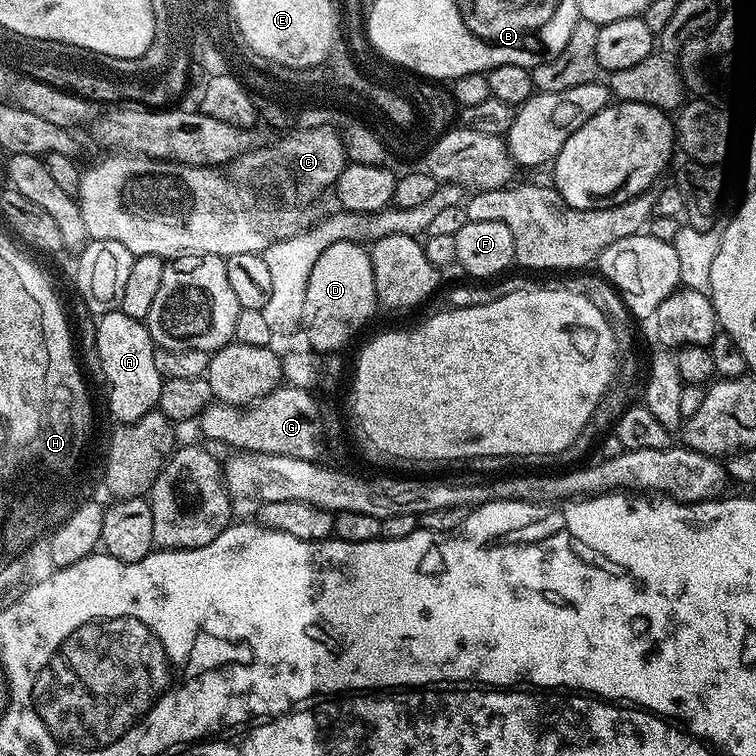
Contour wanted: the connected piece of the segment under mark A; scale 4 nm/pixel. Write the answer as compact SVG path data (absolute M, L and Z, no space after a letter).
M107 312L95 323L96 356L108 383L108 408L113 421L129 424L159 405L162 377L158 374L158 366L154 366L156 345L152 343L147 323L130 318L125 312Z

